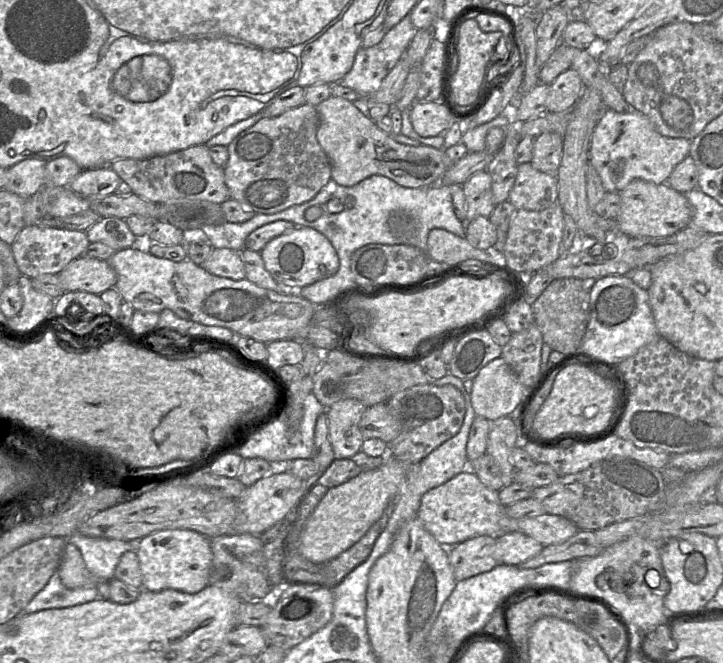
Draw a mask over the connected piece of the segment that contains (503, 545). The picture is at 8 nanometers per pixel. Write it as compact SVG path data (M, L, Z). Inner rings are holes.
M511 532L496 538L495 558L499 564L518 565L537 556L543 548L537 540Z

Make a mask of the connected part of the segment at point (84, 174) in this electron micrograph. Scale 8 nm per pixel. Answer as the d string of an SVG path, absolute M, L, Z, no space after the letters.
M110 167L84 169L68 185L78 196L108 196L114 193L122 179Z

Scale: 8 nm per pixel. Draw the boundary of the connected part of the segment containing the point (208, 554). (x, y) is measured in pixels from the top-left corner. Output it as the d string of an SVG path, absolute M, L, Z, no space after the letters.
M161 530L142 538L136 554L142 573L142 590L177 590L195 594L209 584L212 562L211 540L192 530Z

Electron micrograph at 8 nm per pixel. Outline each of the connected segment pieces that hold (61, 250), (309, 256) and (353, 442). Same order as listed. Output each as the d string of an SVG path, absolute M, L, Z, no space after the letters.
M25 226L11 245L14 259L21 274L35 278L42 274L58 274L72 260L80 257L90 241L85 231L69 230L60 227Z
M293 227L290 232L284 233L270 242L260 252L265 268L285 289L302 289L320 280L329 278L336 274L339 269L339 258L331 242L319 231L310 227Z
M356 399L335 402L326 409L329 441L335 459L349 459L361 451L364 437L359 422L367 406Z

